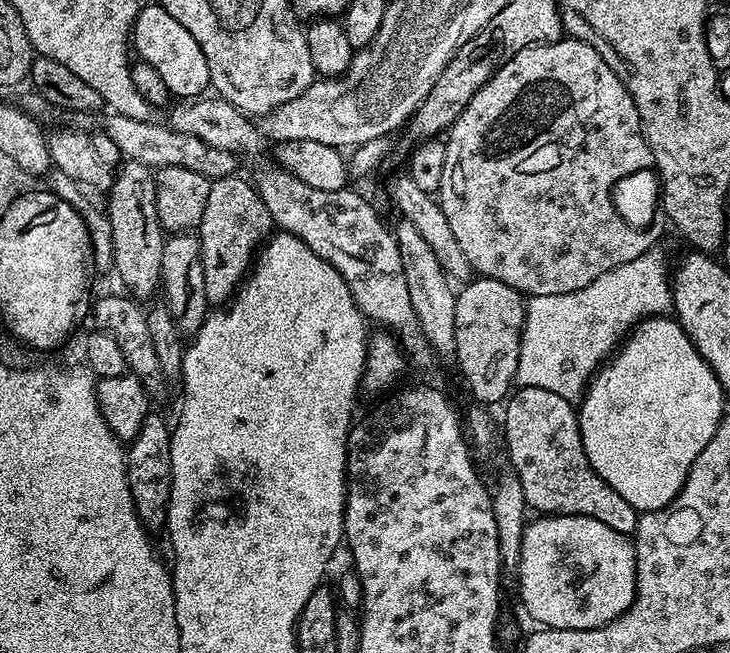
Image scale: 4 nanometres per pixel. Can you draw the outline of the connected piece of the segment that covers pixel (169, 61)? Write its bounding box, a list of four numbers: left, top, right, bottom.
[130,2,212,98]

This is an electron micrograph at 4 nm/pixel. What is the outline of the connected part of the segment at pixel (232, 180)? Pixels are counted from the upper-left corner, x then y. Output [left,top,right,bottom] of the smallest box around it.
[198,174,273,306]

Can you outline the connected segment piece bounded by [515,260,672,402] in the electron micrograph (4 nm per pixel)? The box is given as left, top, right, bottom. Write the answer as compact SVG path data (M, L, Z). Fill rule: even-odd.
M652 260L626 262L614 270L606 270L582 290L570 294L542 294L527 297L524 306L524 329L518 354L515 383L521 388L541 388L573 402L583 397L588 381L601 363L615 353L628 333L649 316L663 316L672 308L672 286L664 288L664 280L656 280L656 264Z

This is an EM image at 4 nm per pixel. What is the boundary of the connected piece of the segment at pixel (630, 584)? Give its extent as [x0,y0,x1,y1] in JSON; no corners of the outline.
[520,514,636,630]

